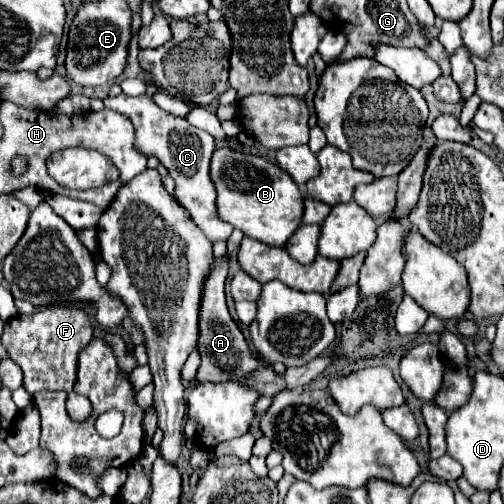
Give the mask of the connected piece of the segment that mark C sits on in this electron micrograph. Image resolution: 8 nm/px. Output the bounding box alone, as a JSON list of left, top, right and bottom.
[104,94,232,242]

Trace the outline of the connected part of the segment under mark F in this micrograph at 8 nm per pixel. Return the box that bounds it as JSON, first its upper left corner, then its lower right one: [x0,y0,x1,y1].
[2,304,94,394]

